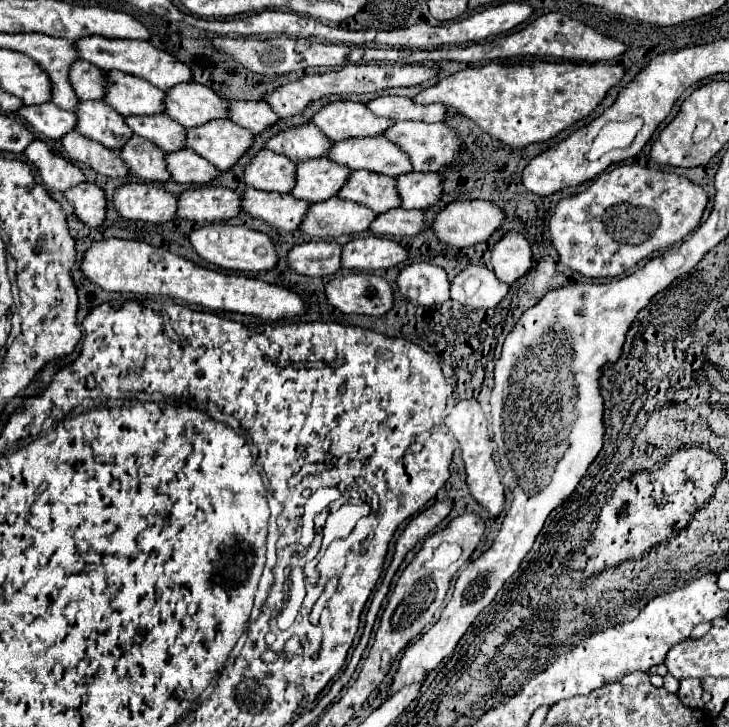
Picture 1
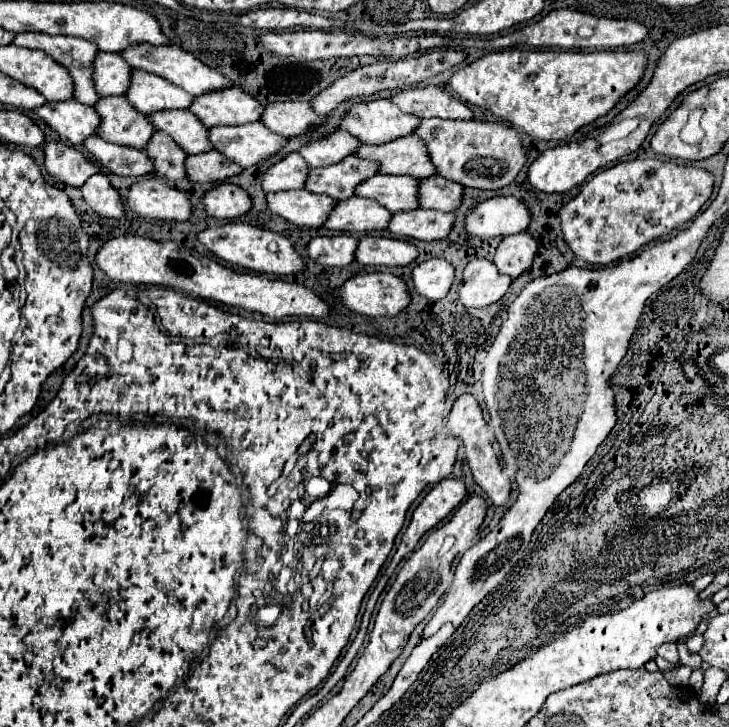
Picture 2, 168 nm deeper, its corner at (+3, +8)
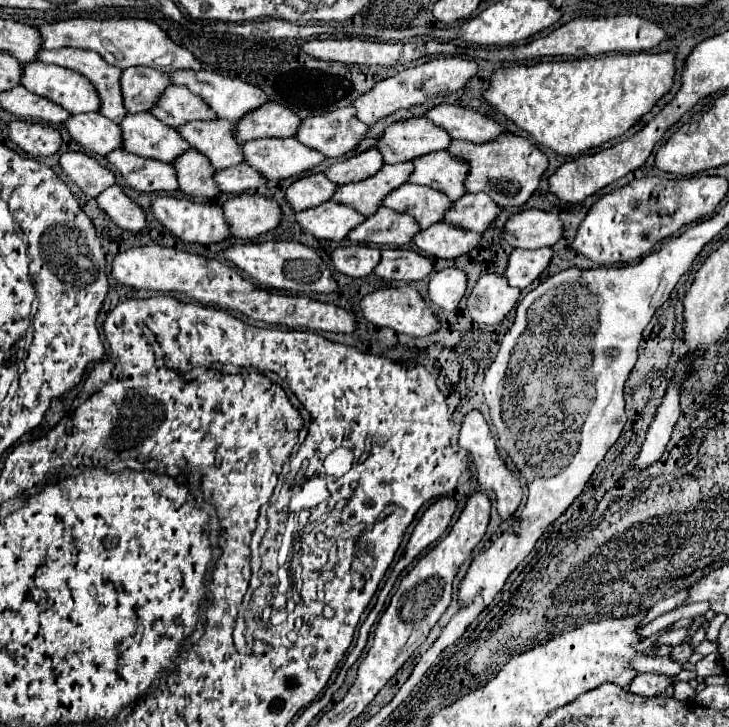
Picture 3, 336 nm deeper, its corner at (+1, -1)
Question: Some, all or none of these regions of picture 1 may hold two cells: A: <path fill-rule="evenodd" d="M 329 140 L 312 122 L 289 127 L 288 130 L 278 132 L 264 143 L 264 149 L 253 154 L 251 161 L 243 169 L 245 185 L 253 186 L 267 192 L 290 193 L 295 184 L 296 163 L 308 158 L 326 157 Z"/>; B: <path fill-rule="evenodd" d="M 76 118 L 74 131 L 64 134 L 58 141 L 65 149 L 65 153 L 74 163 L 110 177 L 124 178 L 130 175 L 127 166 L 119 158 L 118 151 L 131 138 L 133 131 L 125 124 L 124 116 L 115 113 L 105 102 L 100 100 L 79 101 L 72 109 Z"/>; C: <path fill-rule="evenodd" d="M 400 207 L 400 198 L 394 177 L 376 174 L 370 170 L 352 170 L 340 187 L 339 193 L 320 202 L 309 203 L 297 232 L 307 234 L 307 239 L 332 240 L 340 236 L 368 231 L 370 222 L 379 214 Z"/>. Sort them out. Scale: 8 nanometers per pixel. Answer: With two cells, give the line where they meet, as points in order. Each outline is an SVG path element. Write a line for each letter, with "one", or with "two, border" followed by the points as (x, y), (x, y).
A: two, border (264, 149), (282, 153), (296, 162)
B: two, border (74, 131), (78, 131), (86, 137), (117, 151)
C: two, border (336, 196), (362, 203), (378, 214)

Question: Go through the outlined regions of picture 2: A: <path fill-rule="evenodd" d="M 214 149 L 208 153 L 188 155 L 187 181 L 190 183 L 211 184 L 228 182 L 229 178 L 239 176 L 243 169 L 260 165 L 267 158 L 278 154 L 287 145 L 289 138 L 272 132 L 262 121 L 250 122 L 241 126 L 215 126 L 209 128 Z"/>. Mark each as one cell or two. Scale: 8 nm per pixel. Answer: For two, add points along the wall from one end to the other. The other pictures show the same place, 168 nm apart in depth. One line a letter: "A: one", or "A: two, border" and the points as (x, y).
A: two, border (214, 149), (221, 151), (228, 158), (235, 161), (242, 169)

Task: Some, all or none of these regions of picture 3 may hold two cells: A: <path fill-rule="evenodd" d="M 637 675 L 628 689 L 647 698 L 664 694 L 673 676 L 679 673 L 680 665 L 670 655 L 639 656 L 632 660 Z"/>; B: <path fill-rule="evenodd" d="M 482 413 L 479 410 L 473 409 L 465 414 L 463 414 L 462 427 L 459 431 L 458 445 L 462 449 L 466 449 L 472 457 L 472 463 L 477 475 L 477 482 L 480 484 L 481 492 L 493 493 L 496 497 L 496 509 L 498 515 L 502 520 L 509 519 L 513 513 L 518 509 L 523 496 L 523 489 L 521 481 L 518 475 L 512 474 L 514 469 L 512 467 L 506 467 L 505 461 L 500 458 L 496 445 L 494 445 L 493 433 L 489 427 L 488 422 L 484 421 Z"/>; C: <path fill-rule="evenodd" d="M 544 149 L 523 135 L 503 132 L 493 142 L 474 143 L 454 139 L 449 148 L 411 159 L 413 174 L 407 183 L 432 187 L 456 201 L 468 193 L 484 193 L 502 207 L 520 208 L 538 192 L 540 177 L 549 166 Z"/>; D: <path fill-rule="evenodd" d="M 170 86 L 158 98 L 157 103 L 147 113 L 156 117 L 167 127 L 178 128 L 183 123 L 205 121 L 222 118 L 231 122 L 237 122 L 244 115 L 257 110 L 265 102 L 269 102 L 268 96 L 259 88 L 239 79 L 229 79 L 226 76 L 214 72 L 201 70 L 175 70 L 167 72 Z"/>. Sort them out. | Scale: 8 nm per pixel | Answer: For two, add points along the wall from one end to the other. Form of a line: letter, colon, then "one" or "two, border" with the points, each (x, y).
A: two, border (637, 674), (639, 672), (651, 671), (666, 674), (671, 678)
B: one
C: two, border (445, 150), (451, 155), (458, 157), (466, 165), (467, 170), (464, 177), (465, 191)
D: two, border (171, 84), (183, 85), (197, 94), (217, 117)

